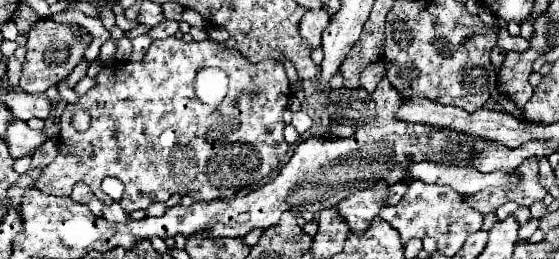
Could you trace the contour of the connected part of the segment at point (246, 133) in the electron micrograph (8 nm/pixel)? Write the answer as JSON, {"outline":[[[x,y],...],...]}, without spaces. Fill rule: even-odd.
{"outline":[[[167,37],[153,41],[141,61],[117,61],[115,65],[105,67],[95,81],[97,85],[89,89],[79,103],[67,105],[61,113],[59,153],[35,181],[35,187],[45,195],[69,197],[73,185],[83,181],[105,205],[109,205],[113,199],[101,191],[101,181],[103,177],[117,177],[125,185],[125,193],[119,199],[125,213],[147,209],[151,203],[167,201],[169,195],[175,193],[191,195],[193,201],[231,199],[241,189],[257,185],[287,159],[289,145],[283,139],[283,111],[289,103],[289,95],[283,91],[289,91],[289,79],[283,63],[275,59],[249,63],[237,49],[229,51],[223,43],[209,39],[201,43],[185,43],[183,39]],[[205,67],[219,67],[229,77],[229,91],[217,107],[205,105],[195,95],[195,75]],[[79,109],[89,111],[91,115],[91,127],[83,133],[73,127],[73,115]]]}

